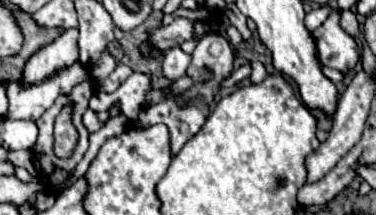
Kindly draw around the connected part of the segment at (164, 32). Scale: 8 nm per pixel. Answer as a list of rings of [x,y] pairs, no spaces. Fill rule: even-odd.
[[[174,19],[166,27],[158,27],[150,33],[150,41],[160,51],[166,51],[170,47],[182,45],[188,39],[200,39],[200,35],[194,33],[194,23],[190,19]]]

